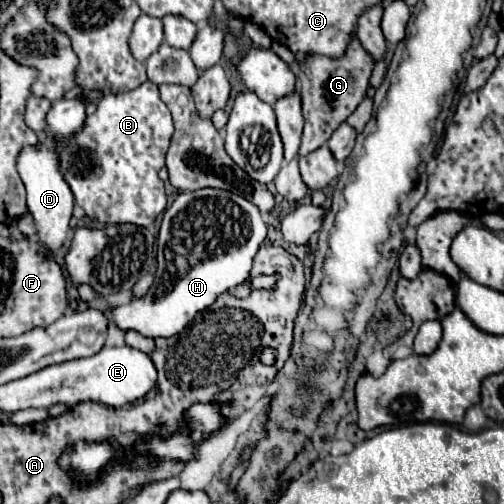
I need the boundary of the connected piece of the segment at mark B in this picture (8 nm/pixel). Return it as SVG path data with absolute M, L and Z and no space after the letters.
M146 81L132 91L102 97L96 113L88 115L84 129L74 141L64 141L60 153L64 179L86 215L104 225L132 223L150 227L168 205L158 171L166 165L172 133L172 115L160 101L154 83Z

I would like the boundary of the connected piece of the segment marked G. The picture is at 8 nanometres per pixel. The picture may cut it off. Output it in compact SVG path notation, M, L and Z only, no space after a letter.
M352 35L352 41L348 43L342 57L332 59L324 55L306 55L300 63L300 69L296 73L296 85L302 97L302 111L304 111L304 135L300 145L300 155L306 155L318 147L322 147L328 137L334 133L334 129L348 119L350 113L360 105L364 99L370 77L374 69L374 57L360 45L358 37Z

